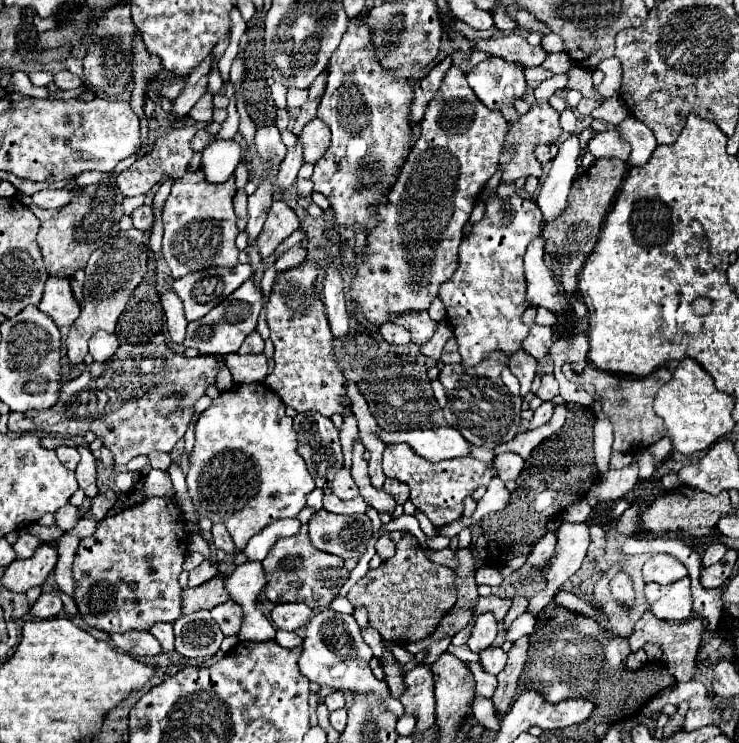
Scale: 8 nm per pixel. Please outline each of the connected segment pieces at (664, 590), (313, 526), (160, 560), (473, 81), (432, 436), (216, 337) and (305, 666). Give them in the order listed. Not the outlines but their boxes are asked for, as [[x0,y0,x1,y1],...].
[[645,576,693,620],[309,510,373,558],[73,496,187,634],[467,58,527,110],[377,426,471,462],[183,280,263,356],[299,608,403,716]]

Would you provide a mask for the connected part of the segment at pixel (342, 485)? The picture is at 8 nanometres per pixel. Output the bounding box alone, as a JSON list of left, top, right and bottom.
[331,466,359,500]

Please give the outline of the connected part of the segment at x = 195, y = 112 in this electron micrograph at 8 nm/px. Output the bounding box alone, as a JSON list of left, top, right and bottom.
[189,92,213,124]

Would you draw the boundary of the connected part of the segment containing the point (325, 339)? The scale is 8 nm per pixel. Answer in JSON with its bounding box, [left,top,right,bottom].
[265,260,351,418]

